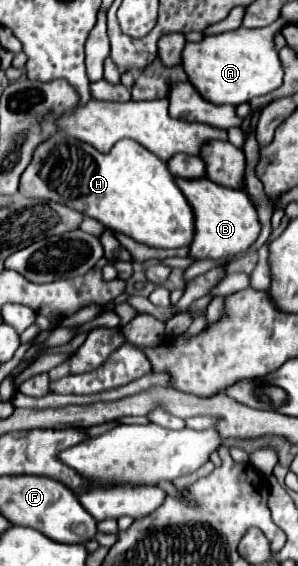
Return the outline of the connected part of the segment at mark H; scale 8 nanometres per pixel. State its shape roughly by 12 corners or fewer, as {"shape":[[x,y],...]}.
{"shape":[[59,132],[19,192],[151,248],[191,246],[167,162]]}

